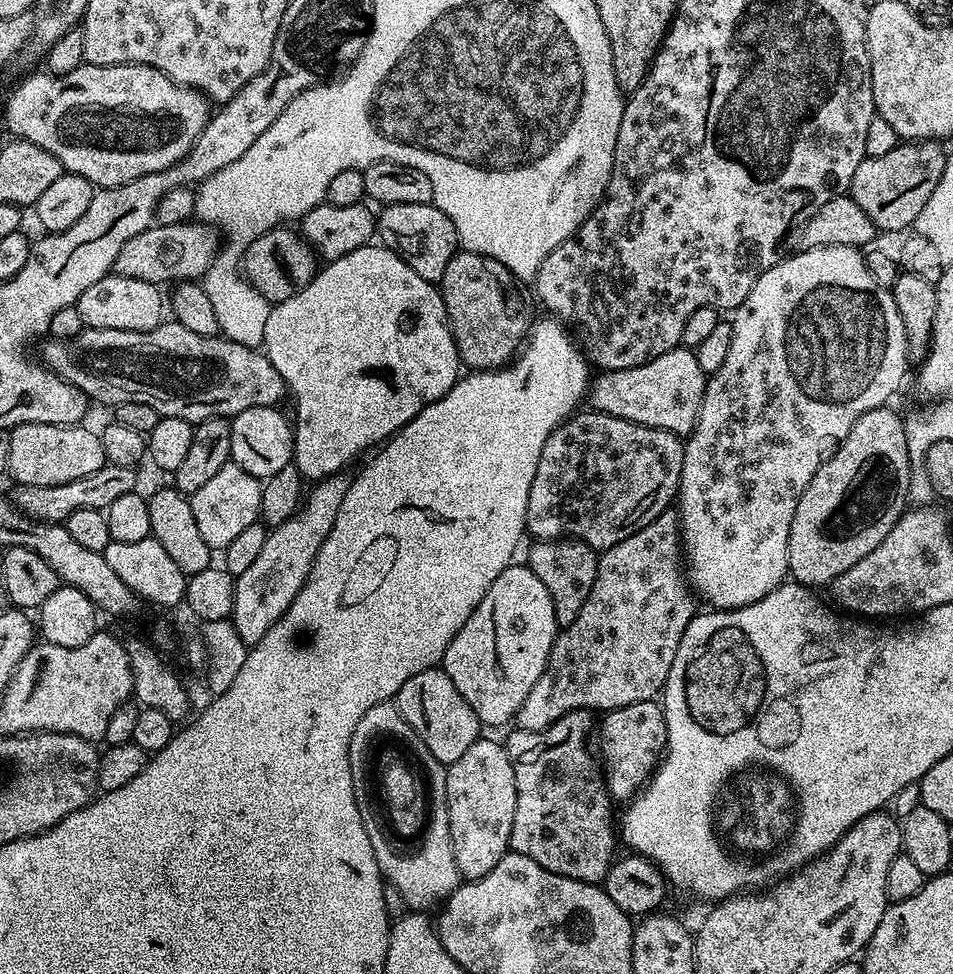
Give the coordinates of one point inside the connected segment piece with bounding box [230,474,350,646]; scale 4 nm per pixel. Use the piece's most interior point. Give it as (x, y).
(264, 590)

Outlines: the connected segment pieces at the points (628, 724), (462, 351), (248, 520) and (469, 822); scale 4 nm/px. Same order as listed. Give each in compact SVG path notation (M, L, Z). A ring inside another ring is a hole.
M651 699L605 711L601 716L604 717L601 720L599 717L598 720L598 736L600 732L598 756L602 761L604 785L617 801L626 802L644 787L648 777L656 771L661 756L664 755L666 742L664 710L655 699Z
M457 251L456 256L450 258L450 266L446 266L446 274L442 274L438 287L446 306L452 337L458 346L458 354L469 369L488 370L493 366L503 365L521 347L526 333L534 323L534 316L528 313L528 304L520 293L521 285L516 277L510 270L506 270L506 266L502 266L502 262L489 256L477 252Z
M229 462L214 474L214 478L206 478L206 483L191 493L194 522L198 522L198 530L211 548L224 550L242 530L258 520L260 489L261 481L257 477Z
M481 738L458 758L458 762L447 765L446 798L448 799L450 838L453 842L454 862L457 870L465 881L477 880L494 866L510 851L510 834L516 817L516 765L508 749L496 740Z

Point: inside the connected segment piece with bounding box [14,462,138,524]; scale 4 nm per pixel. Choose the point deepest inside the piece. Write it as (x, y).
(54, 504)

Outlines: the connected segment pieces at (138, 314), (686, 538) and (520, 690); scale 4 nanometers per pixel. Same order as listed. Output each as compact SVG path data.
M109 274L94 282L90 290L86 290L76 299L74 306L87 327L145 332L154 330L165 319L166 300L165 297L164 300L160 297L160 292L161 289L150 282Z
M818 246L805 252L792 252L789 257L789 260L781 259L773 268L763 272L758 282L754 282L754 290L750 290L750 294L746 294L739 308L735 309L733 316L736 317L731 317L730 320L732 337L726 362L722 362L719 370L707 377L704 401L696 419L696 427L684 444L678 511L682 556L686 561L686 579L693 593L701 601L709 600L712 603L709 605L716 610L750 606L766 598L766 594L770 594L777 586L785 583L788 576L790 522L794 522L798 498L810 486L816 471L826 459L826 453L835 449L840 441L846 438L846 434L850 434L854 422L858 422L862 414L887 405L891 401L888 399L899 390L900 383L904 380L904 371L907 370L908 364L910 365L908 339L902 326L902 314L898 314L898 306L894 306L891 291L874 282L861 249L854 246Z
M513 562L506 570L502 570L502 574L498 574L498 578L494 578L490 590L486 590L486 598L474 606L462 630L454 634L450 646L446 646L442 667L450 682L458 686L458 694L470 702L470 710L474 710L481 725L504 724L507 720L509 723L515 721L516 715L520 713L522 702L526 702L526 694L534 690L534 682L542 678L557 635L558 625L554 602L550 602L550 590L542 586L534 570L523 563Z

